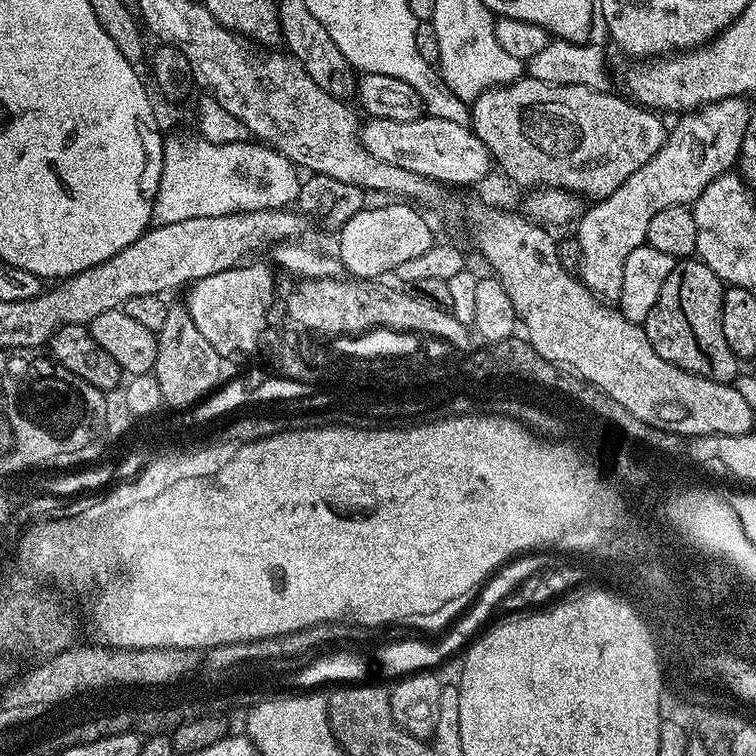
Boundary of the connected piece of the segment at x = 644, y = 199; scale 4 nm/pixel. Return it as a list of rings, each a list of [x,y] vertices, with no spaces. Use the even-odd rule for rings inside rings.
[[[731,96],[708,104],[704,108],[698,108],[694,112],[683,113],[677,119],[680,121],[674,126],[671,125],[668,137],[664,139],[662,150],[658,150],[658,154],[654,154],[654,158],[650,158],[646,166],[634,170],[634,174],[630,174],[630,178],[626,178],[626,182],[622,182],[622,186],[614,190],[614,194],[597,199],[593,203],[596,205],[593,208],[591,205],[580,217],[575,225],[576,232],[574,232],[574,239],[580,247],[578,275],[580,281],[595,296],[605,302],[619,301],[622,294],[622,274],[626,270],[626,258],[630,250],[638,250],[638,246],[645,244],[650,230],[650,221],[654,219],[654,214],[658,214],[658,210],[666,210],[666,206],[695,204],[698,194],[702,194],[702,190],[706,190],[706,186],[710,186],[714,178],[718,178],[724,172],[733,171],[734,165],[740,159],[742,138],[746,134],[748,125],[750,111],[748,103],[745,97]]]

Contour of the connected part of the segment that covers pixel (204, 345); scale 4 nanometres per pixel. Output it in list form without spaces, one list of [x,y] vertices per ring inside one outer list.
[[[169,307],[166,323],[157,335],[158,358],[152,373],[157,378],[162,390],[163,403],[174,410],[186,410],[210,396],[223,381],[223,357],[214,350],[214,346],[202,336],[194,318],[190,318],[187,307]]]

